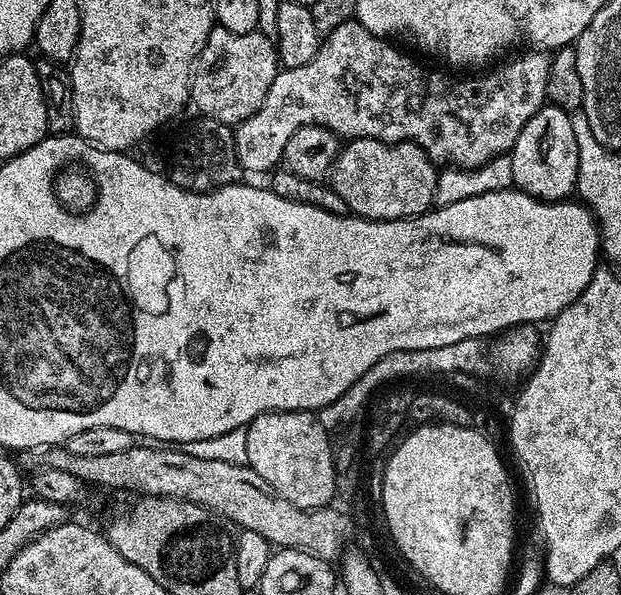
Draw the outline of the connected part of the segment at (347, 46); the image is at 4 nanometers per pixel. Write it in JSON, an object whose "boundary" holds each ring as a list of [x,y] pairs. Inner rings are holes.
{"boundary":[[[352,18],[322,38],[321,47],[310,63],[278,70],[271,89],[267,89],[267,97],[263,97],[263,105],[251,117],[236,124],[233,140],[242,172],[254,171],[257,175],[272,172],[284,160],[288,139],[303,125],[326,127],[345,141],[378,139],[384,143],[418,143],[438,165],[478,167],[512,152],[519,133],[523,133],[523,125],[535,117],[539,108],[546,106],[550,56],[544,50],[533,49],[528,52],[530,55],[521,55],[510,63],[502,62],[497,65],[502,67],[494,66],[488,73],[478,74],[481,75],[478,79],[452,79],[428,71],[397,47],[400,46],[396,42],[381,39]]]}

